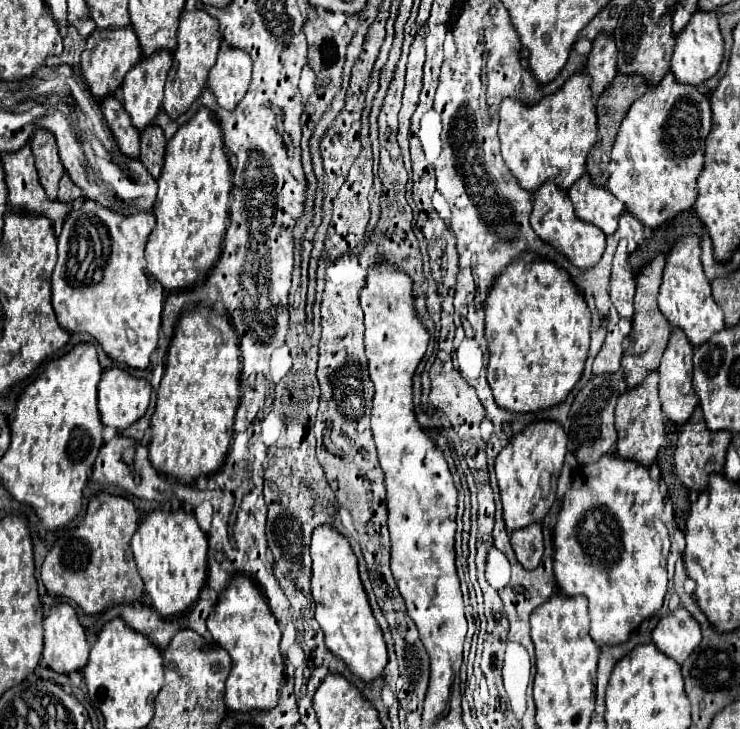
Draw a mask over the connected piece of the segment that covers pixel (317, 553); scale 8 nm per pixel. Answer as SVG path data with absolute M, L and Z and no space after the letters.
M322 524L312 532L312 596L316 600L316 620L326 636L326 646L334 656L344 660L348 668L364 682L372 682L382 676L388 654L382 636L382 628L372 614L368 594L364 592L358 576L356 556L348 538L336 528Z

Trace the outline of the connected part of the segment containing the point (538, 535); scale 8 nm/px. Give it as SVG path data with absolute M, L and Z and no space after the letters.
M530 524L522 530L516 530L510 534L510 544L516 552L518 562L526 570L534 570L542 560L542 524Z

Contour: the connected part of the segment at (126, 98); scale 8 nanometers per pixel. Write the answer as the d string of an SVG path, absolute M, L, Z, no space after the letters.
M160 50L150 58L142 58L122 82L122 102L138 130L146 130L162 104L164 84L172 66L172 54Z

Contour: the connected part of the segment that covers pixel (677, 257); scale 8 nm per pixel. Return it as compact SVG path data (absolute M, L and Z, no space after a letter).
M684 236L668 254L664 278L658 294L660 312L666 316L672 328L680 328L692 346L706 344L716 332L724 328L722 308L714 302L710 292L710 282L704 276L700 262L700 242L696 236Z

